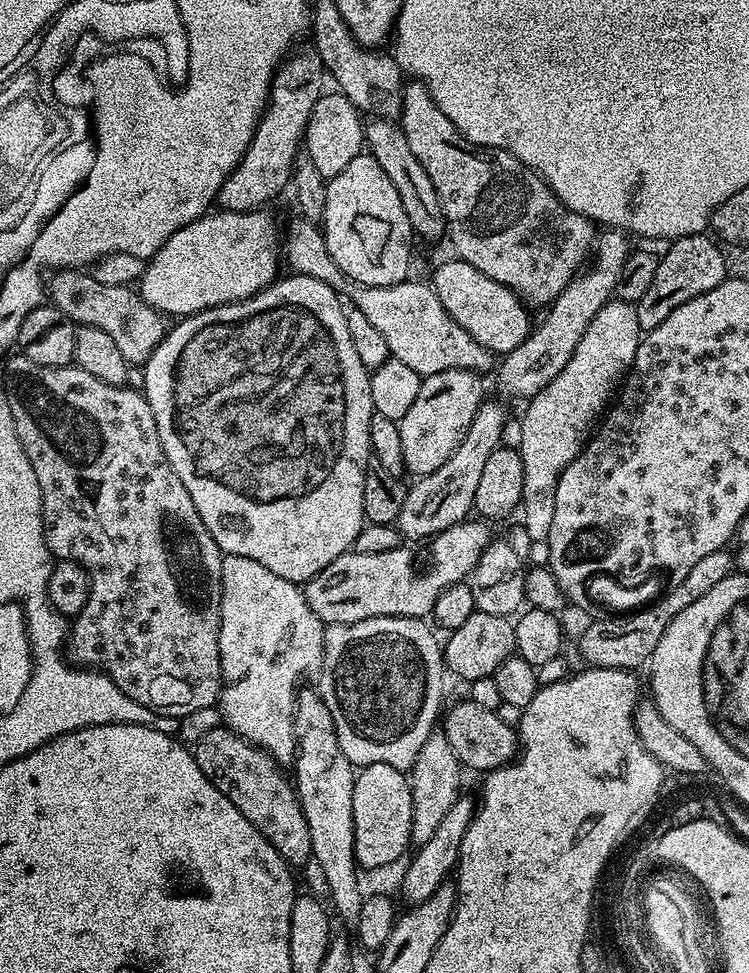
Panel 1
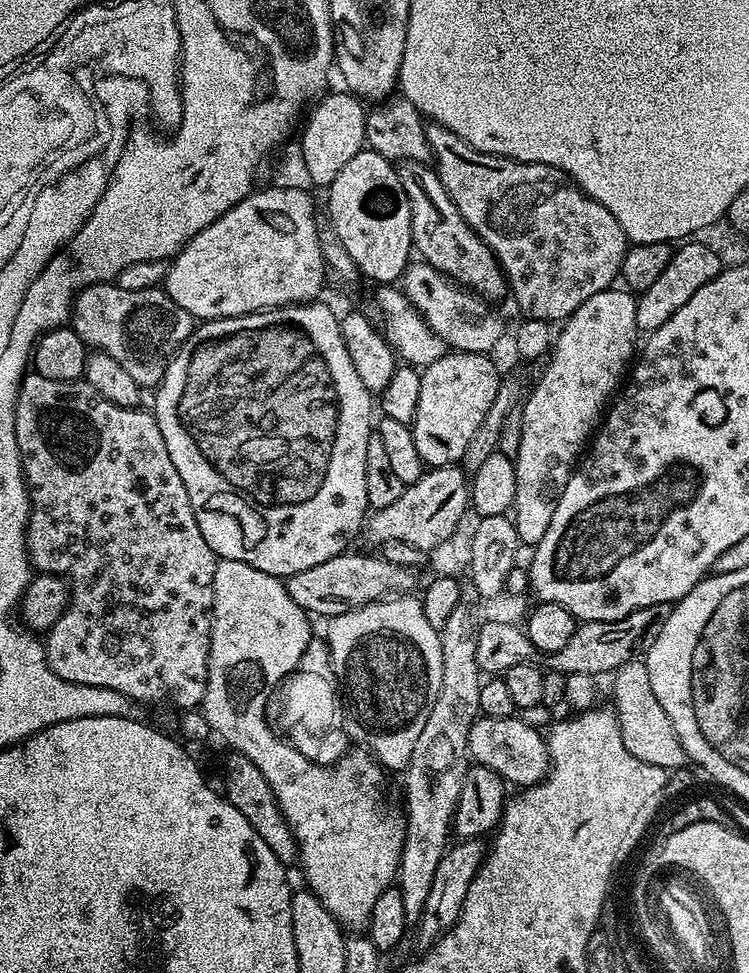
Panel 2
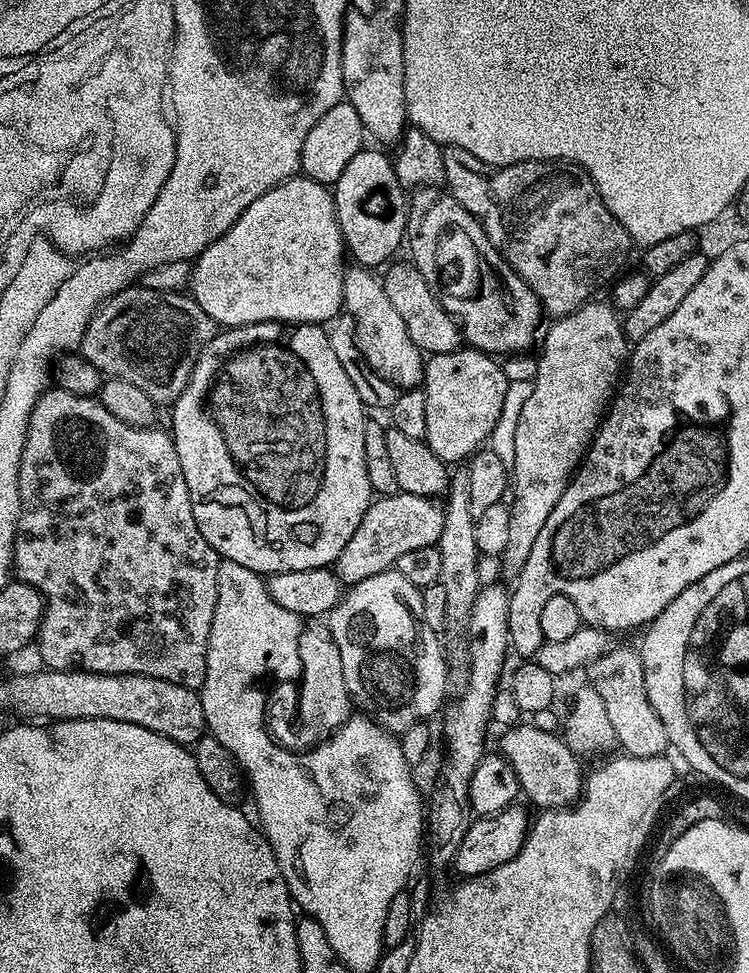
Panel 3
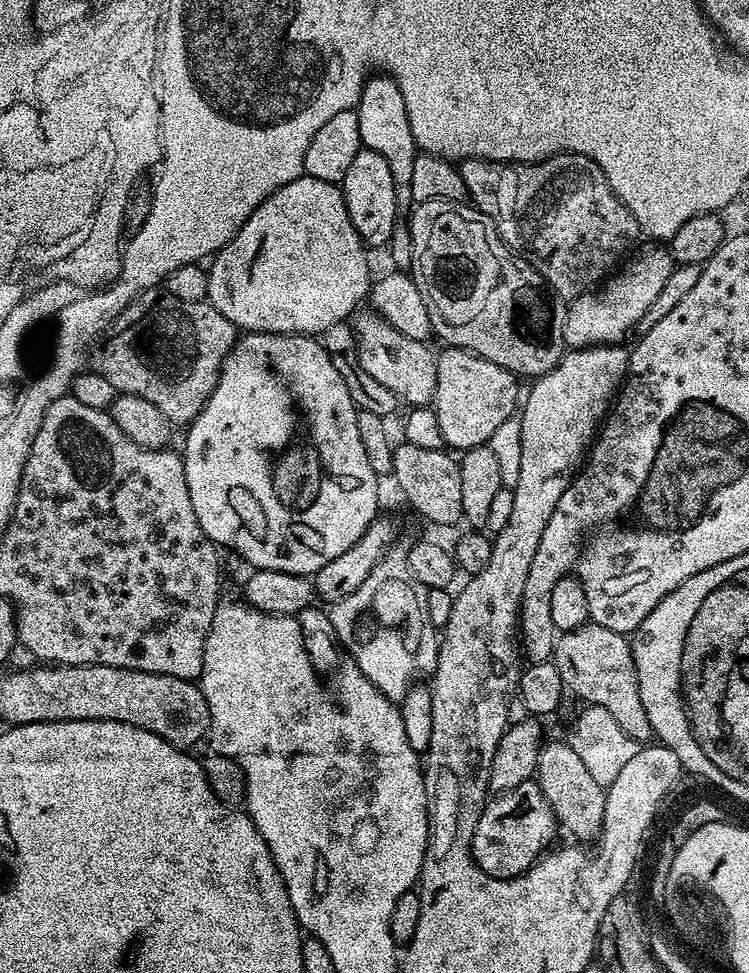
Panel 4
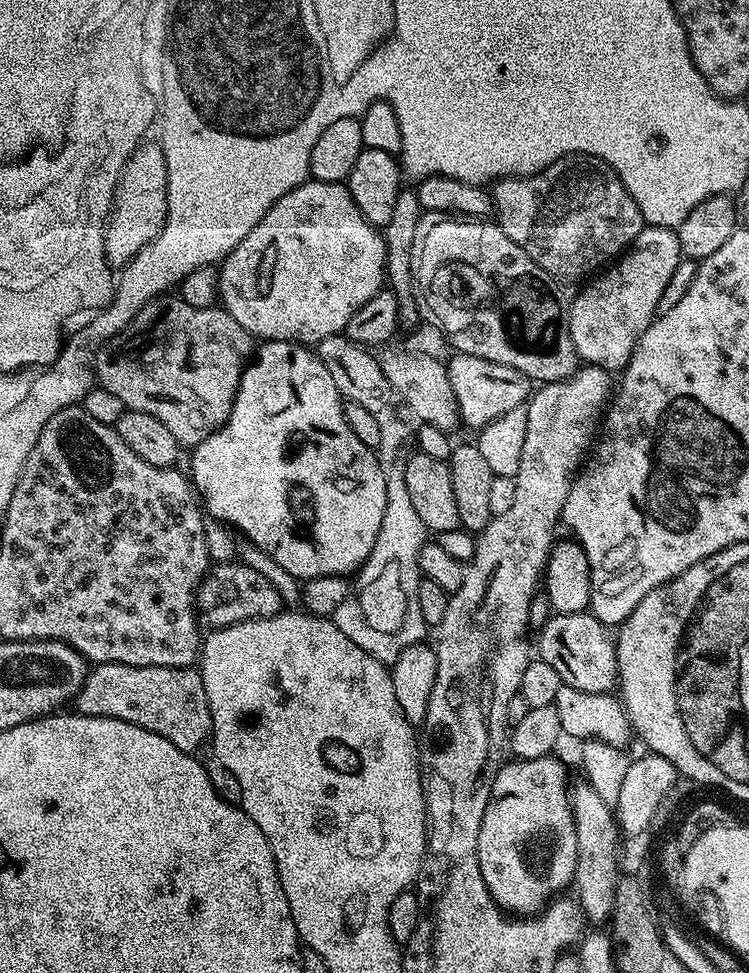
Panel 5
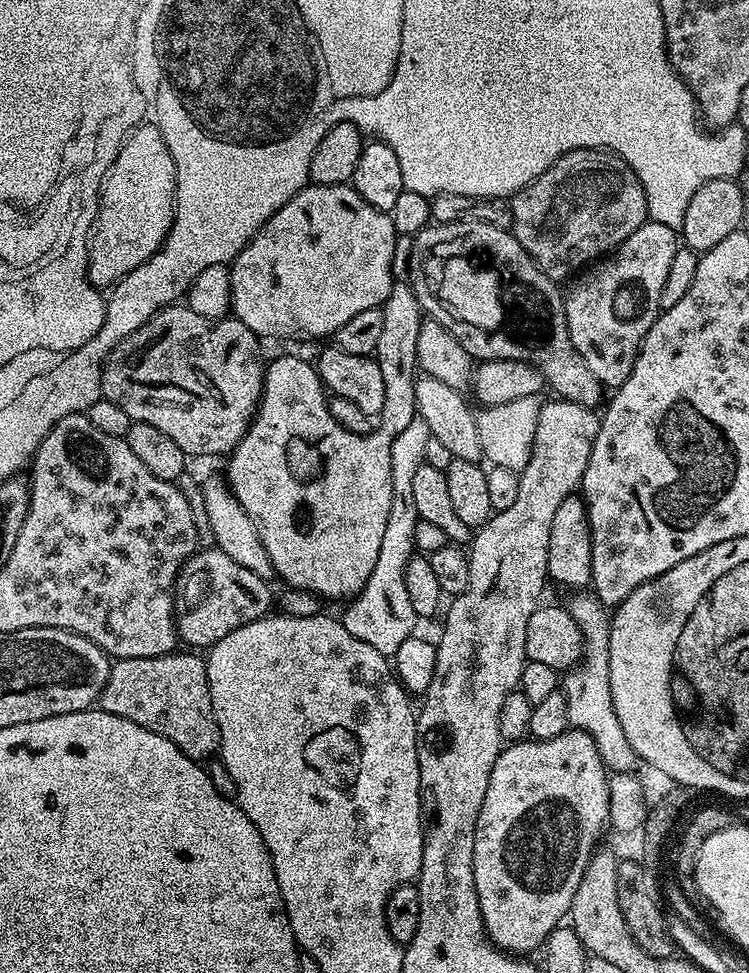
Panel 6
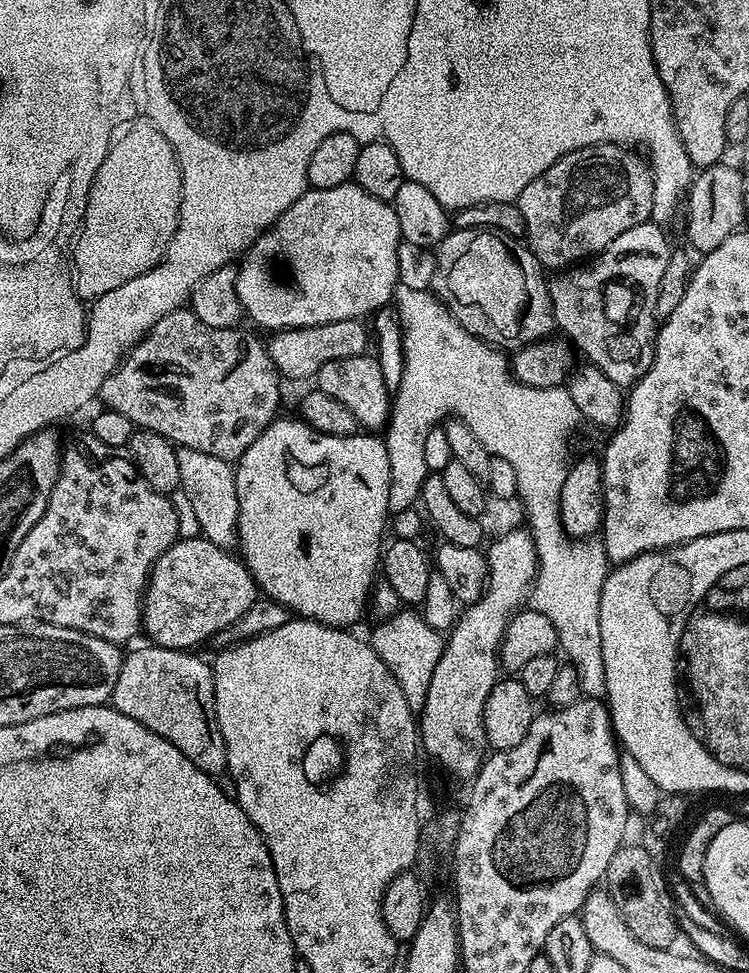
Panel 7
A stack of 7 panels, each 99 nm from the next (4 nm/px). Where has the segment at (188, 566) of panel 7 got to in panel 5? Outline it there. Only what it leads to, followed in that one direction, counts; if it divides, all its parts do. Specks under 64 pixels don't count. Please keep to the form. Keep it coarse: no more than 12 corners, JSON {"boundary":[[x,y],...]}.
{"boundary":[[243,562],[217,564],[196,591],[215,630],[282,611],[278,590]]}

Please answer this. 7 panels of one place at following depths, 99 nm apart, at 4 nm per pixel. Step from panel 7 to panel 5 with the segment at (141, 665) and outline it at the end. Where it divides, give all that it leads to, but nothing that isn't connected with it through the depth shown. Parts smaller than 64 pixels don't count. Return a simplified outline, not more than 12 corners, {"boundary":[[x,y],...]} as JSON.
{"boundary":[[97,664],[74,701],[195,753],[212,734],[195,667]]}

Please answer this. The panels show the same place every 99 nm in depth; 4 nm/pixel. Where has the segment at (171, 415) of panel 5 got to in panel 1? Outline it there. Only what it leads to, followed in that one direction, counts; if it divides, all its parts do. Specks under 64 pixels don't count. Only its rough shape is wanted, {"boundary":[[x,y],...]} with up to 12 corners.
{"boundary":[[57,271],[51,303],[77,326],[106,330],[143,365],[165,317],[135,287]]}

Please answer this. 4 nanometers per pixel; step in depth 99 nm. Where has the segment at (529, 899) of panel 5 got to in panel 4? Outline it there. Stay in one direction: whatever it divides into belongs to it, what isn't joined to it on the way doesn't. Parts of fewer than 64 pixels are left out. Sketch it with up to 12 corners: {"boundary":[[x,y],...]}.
{"boundary":[[535,779],[495,793],[472,857],[509,880],[553,847],[556,815]]}

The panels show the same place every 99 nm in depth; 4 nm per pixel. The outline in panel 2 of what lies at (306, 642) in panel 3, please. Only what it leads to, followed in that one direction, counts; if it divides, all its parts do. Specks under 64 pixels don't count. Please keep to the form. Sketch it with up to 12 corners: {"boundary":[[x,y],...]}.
{"boundary":[[314,636],[279,687],[285,737],[335,764],[348,750],[339,677]]}

